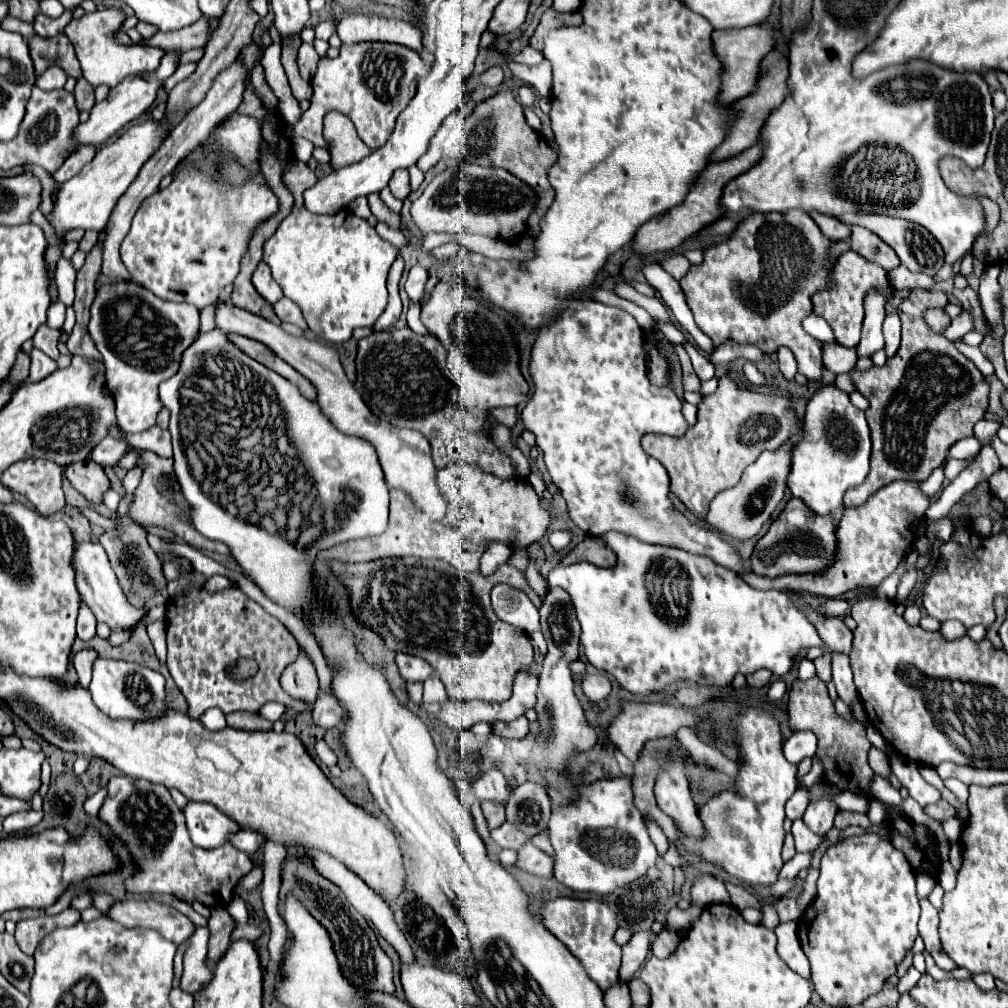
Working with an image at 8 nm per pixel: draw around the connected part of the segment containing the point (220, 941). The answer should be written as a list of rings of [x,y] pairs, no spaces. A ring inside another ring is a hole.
[[[214,908],[212,916],[208,920],[208,928],[210,928],[208,960],[210,960],[210,964],[214,964],[224,956],[224,952],[226,952],[226,948],[230,944],[232,930],[236,928],[236,922],[226,912],[226,908]]]

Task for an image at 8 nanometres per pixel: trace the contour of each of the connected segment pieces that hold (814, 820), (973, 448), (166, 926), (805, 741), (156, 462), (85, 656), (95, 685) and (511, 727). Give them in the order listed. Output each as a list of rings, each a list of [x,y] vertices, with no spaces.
[[[824,782],[822,786],[824,786],[824,790],[826,790],[828,796],[824,796],[824,798],[820,798],[820,800],[816,800],[816,802],[810,802],[808,808],[806,808],[806,812],[804,812],[804,816],[802,816],[804,824],[808,824],[808,828],[812,828],[812,832],[820,834],[820,838],[824,838],[826,832],[832,828],[834,816],[836,816],[836,812],[838,812],[838,808],[836,808],[836,804],[830,800],[830,792],[828,792],[828,790],[836,790],[836,788],[832,788],[832,786],[826,784],[826,782]]]
[[[970,436],[970,438],[958,440],[954,446],[951,446],[947,456],[956,460],[970,460],[980,452],[980,448],[982,448],[982,442],[976,436]]]
[[[130,898],[124,902],[114,902],[110,910],[106,912],[106,916],[126,928],[158,930],[166,940],[174,944],[186,942],[194,932],[194,924],[188,916],[156,900],[132,900]]]
[[[794,732],[784,742],[784,756],[792,764],[800,764],[804,758],[814,758],[816,754],[816,736],[812,732]]]
[[[142,452],[138,464],[144,468],[144,476],[140,480],[140,486],[134,492],[134,502],[130,506],[130,516],[134,518],[134,522],[142,524],[142,526],[152,526],[152,524],[162,526],[166,530],[172,530],[176,536],[184,538],[190,546],[194,546],[198,550],[228,556],[230,552],[228,552],[226,544],[204,538],[200,532],[196,532],[196,528],[192,528],[192,524],[188,524],[188,504],[184,504],[184,496],[182,496],[180,484],[176,480],[174,460],[172,458],[162,458],[154,452]]]
[[[84,649],[80,652],[76,652],[76,654],[72,656],[72,666],[74,666],[74,668],[76,668],[76,666],[80,666],[80,670],[82,670],[82,666],[84,666],[84,670],[88,672],[88,670],[90,670],[90,666],[88,666],[88,664],[92,664],[96,658],[98,658],[98,654],[96,654],[94,650]]]
[[[98,658],[92,666],[92,682],[88,686],[94,704],[106,712],[110,718],[124,720],[146,720],[164,714],[166,692],[164,692],[164,676],[154,672],[142,664],[126,662],[126,660],[108,660]]]
[[[524,716],[512,720],[512,722],[490,722],[494,734],[498,732],[504,738],[526,738],[528,734],[528,720]]]

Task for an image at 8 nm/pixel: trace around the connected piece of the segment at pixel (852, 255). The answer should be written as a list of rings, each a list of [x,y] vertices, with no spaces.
[[[850,250],[844,256],[840,256],[840,260],[836,262],[836,284],[812,296],[812,310],[814,314],[828,320],[838,344],[852,348],[860,342],[860,330],[864,319],[864,296],[872,286],[886,286],[886,284],[888,284],[888,278],[884,268],[864,260],[860,254]]]

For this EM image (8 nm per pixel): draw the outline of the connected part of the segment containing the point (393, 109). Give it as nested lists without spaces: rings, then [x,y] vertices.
[[[360,42],[350,46],[342,44],[336,58],[322,58],[318,62],[318,70],[310,80],[314,88],[312,104],[294,126],[294,137],[312,140],[316,146],[328,149],[328,144],[322,138],[322,118],[326,112],[338,110],[354,122],[358,136],[366,146],[384,146],[392,134],[392,128],[396,126],[396,116],[416,94],[420,76],[422,58],[410,48],[384,42]]]

